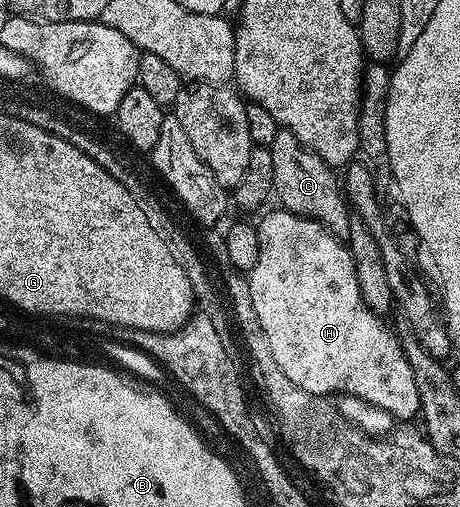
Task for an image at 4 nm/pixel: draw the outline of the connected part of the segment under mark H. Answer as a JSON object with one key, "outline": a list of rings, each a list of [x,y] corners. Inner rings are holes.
{"outline":[[[277,209],[278,211],[270,211],[262,220],[257,220],[258,236],[260,237],[260,257],[256,257],[256,265],[248,272],[248,278],[251,287],[251,301],[258,309],[261,315],[263,327],[266,327],[268,336],[270,336],[271,346],[274,347],[274,355],[277,355],[277,365],[280,365],[280,373],[284,373],[284,377],[288,377],[295,385],[300,385],[300,389],[304,389],[313,395],[321,395],[323,397],[334,397],[351,395],[352,397],[360,397],[360,401],[366,401],[368,405],[376,405],[376,409],[384,409],[395,421],[410,421],[410,419],[419,414],[422,410],[420,405],[420,393],[416,389],[416,377],[412,365],[408,365],[408,357],[402,348],[402,342],[398,339],[397,334],[393,330],[390,331],[381,323],[379,316],[375,312],[368,309],[368,305],[364,301],[364,297],[360,293],[360,281],[356,275],[356,265],[350,256],[350,248],[339,236],[333,235],[332,232],[323,223],[318,223],[314,219],[309,219],[303,215],[297,215],[285,209]],[[284,255],[318,255],[318,303],[316,305],[288,305],[286,301],[282,301],[282,277],[276,273],[286,271],[286,261],[280,261],[280,257]]]}

